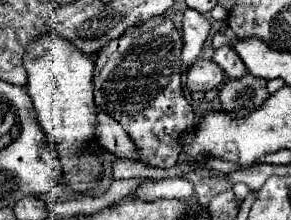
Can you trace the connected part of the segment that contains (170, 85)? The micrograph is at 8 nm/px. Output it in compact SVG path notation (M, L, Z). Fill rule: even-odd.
M155 16L139 26L127 28L123 36L103 46L97 52L97 60L95 60L93 82L95 82L97 108L113 116L123 126L123 130L135 142L141 162L155 166L155 168L163 168L163 170L169 170L175 164L179 164L181 148L179 148L177 138L183 130L189 130L195 122L193 108L181 88L181 48L183 48L183 40L175 24L165 16Z

